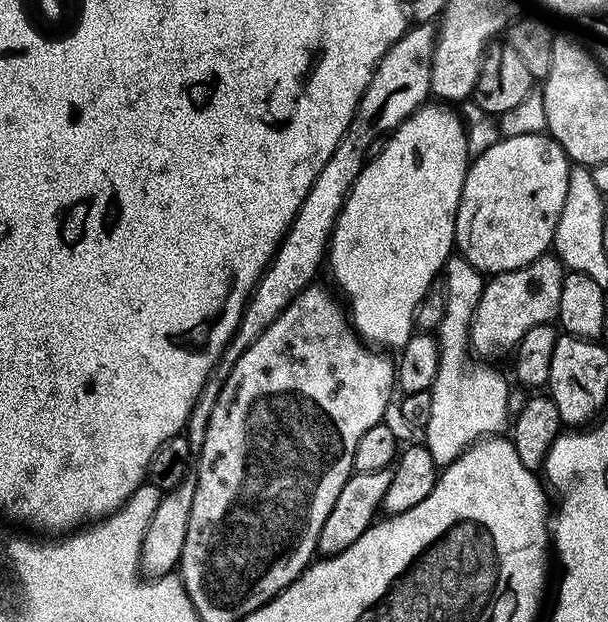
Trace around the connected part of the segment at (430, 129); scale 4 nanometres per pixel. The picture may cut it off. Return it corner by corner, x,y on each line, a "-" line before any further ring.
427,102
423,104
421,108
417,108
399,128
389,133
388,139
377,149
377,152
379,151
378,157
376,157
371,164
369,161
369,163
363,167
362,173
356,178
352,190
346,196
342,212
338,215
338,221
334,223
334,232
330,235
328,268
330,264
330,272
334,275
335,282
338,283
339,289
337,288
337,291
344,297
344,304
348,309
348,316
352,321
352,327
363,341
369,342
374,346
381,346
383,349
394,348
393,350
400,350
408,343
411,336
415,335
414,314
417,312
422,299
431,291
432,285
430,285
430,283
437,278
438,271
440,271
441,268
443,271
443,269
447,267
448,261
452,255
452,249
455,247
454,215
458,209
460,194
462,193
464,178
466,177
468,167
466,149
467,129
464,127
464,124
458,121
456,113
449,112
448,109
442,107
446,106
438,102

